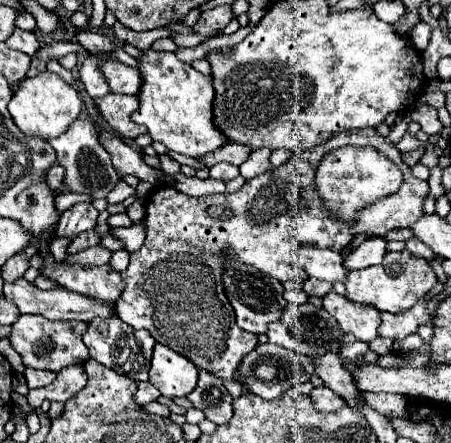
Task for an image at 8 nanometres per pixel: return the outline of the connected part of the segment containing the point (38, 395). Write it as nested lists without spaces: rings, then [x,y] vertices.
[[[71,365],[71,367],[61,369],[57,373],[57,379],[51,385],[47,385],[43,389],[35,389],[27,395],[31,411],[35,413],[45,399],[49,399],[49,401],[67,401],[67,399],[75,397],[77,391],[85,385],[85,381],[87,381],[87,375],[83,371],[83,365]]]

